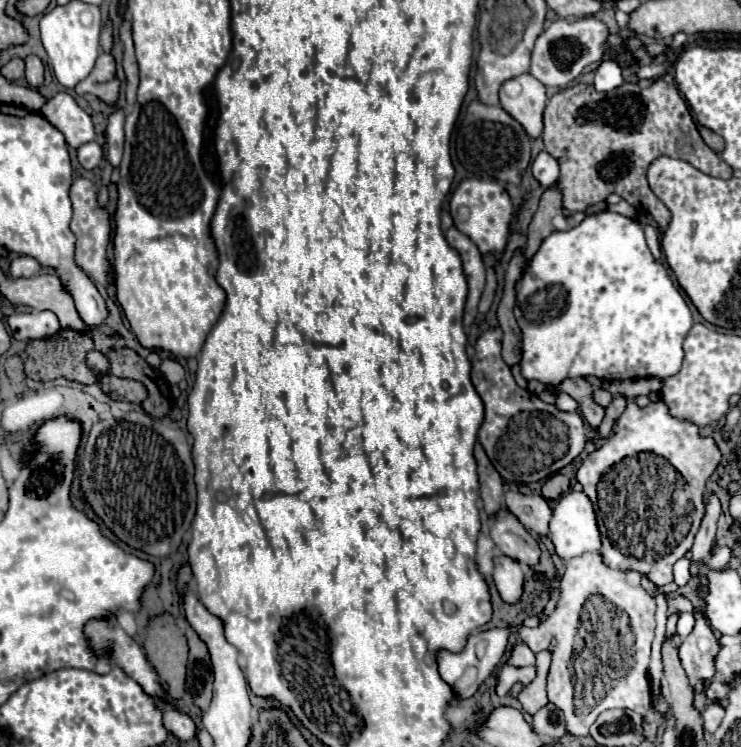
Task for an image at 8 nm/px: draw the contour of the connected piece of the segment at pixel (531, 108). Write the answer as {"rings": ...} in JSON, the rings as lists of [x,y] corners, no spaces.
{"rings":[[[520,74],[500,86],[500,106],[518,120],[530,138],[542,134],[542,112],[546,106],[546,90],[530,74]]]}

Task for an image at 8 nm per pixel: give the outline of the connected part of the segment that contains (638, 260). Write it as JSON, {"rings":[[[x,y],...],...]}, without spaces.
{"rings":[[[600,212],[600,214],[592,214],[586,216],[578,226],[574,226],[572,230],[564,230],[564,232],[552,232],[542,246],[538,248],[538,252],[532,256],[520,284],[516,290],[516,306],[514,306],[514,316],[518,320],[520,332],[522,332],[522,358],[520,358],[520,374],[526,380],[538,380],[542,384],[546,384],[546,390],[550,394],[556,396],[556,408],[562,412],[578,412],[578,404],[572,396],[568,396],[566,392],[558,390],[558,386],[566,380],[566,378],[580,378],[580,376],[596,376],[608,382],[614,380],[628,380],[628,378],[646,378],[646,376],[658,376],[658,378],[666,378],[672,376],[680,370],[682,358],[684,358],[684,350],[682,350],[682,342],[684,336],[688,334],[688,328],[692,328],[694,320],[690,314],[688,304],[684,302],[680,290],[674,286],[674,282],[670,280],[666,268],[660,262],[654,262],[648,246],[646,246],[646,238],[644,238],[644,230],[642,226],[632,220],[626,218],[622,214],[614,214],[614,212]]]}

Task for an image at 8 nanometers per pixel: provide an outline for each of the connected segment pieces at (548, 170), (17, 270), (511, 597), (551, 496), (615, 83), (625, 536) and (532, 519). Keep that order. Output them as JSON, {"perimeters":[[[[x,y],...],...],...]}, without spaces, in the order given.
{"perimeters":[[[[542,150],[536,160],[532,162],[532,174],[534,178],[542,184],[542,186],[552,186],[554,180],[558,180],[560,176],[560,170],[558,170],[558,162],[556,158],[552,158],[546,150]]],[[[16,256],[10,264],[10,276],[14,278],[30,278],[40,272],[40,264],[30,256]]],[[[500,556],[494,560],[494,582],[504,602],[518,604],[524,586],[524,574],[516,560],[508,560],[508,556]]],[[[554,474],[552,478],[548,478],[544,484],[542,484],[542,496],[546,500],[556,500],[560,494],[564,494],[566,490],[570,488],[570,482],[564,474]]],[[[606,58],[600,62],[600,66],[594,72],[594,88],[598,92],[610,92],[614,88],[618,88],[624,78],[622,78],[622,66],[618,62],[618,58]]],[[[628,402],[626,410],[622,412],[622,416],[616,420],[616,425],[614,426],[613,434],[608,438],[610,446],[616,448],[618,454],[622,454],[620,450],[640,450],[636,456],[624,456],[620,462],[616,462],[614,466],[610,466],[600,482],[598,482],[598,508],[600,512],[604,514],[604,526],[608,530],[608,536],[610,536],[610,542],[612,546],[616,546],[620,552],[626,554],[626,562],[620,562],[618,568],[624,568],[624,570],[638,570],[640,574],[648,576],[656,586],[662,586],[662,584],[668,584],[672,582],[672,566],[676,560],[680,560],[684,556],[686,550],[692,548],[692,540],[694,540],[694,528],[692,528],[692,522],[694,522],[694,512],[696,512],[696,500],[698,500],[698,524],[700,524],[700,518],[702,518],[702,512],[704,512],[704,490],[706,490],[706,480],[708,476],[716,470],[718,462],[720,462],[720,450],[716,446],[716,442],[712,438],[702,438],[698,434],[698,426],[696,424],[688,424],[688,422],[682,422],[682,420],[676,420],[674,416],[668,416],[668,408],[662,404],[662,402],[650,402],[646,408],[638,408],[636,402]]],[[[506,492],[506,508],[522,522],[524,528],[536,534],[548,534],[552,508],[542,496],[524,496],[520,492]]]]}

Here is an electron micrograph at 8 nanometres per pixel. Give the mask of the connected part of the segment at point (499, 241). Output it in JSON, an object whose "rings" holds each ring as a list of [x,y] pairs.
{"rings":[[[478,178],[462,180],[452,192],[450,214],[452,214],[454,226],[478,246],[482,256],[494,254],[494,258],[498,260],[502,258],[502,252],[510,238],[510,224],[514,216],[512,200],[502,184],[498,184],[496,180],[478,180]]]}

